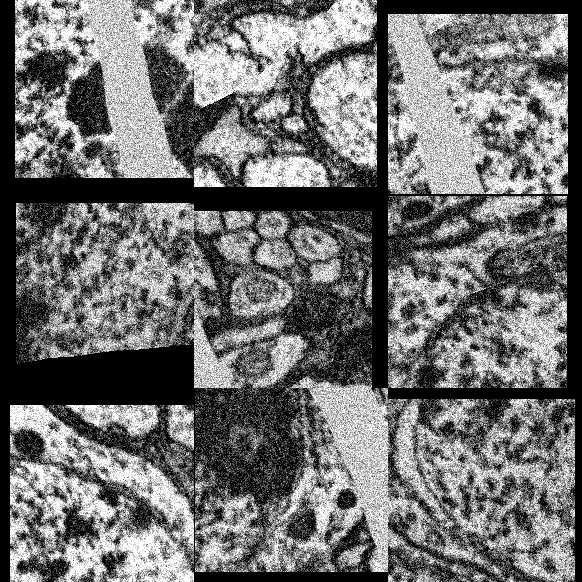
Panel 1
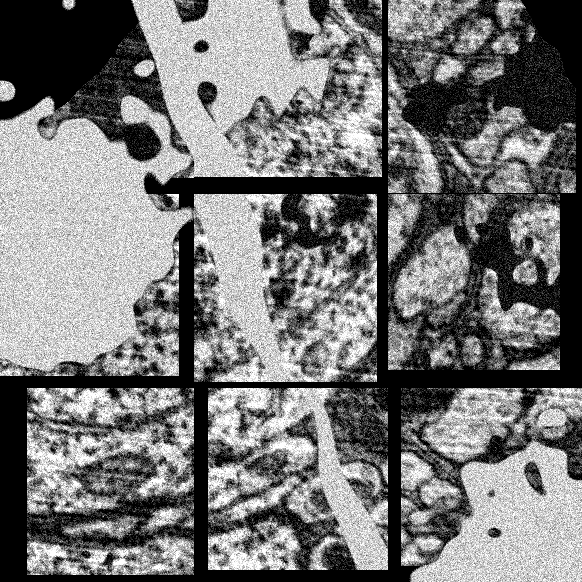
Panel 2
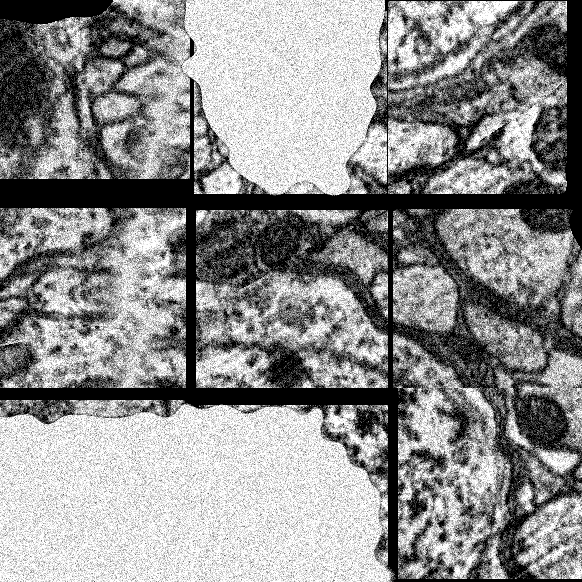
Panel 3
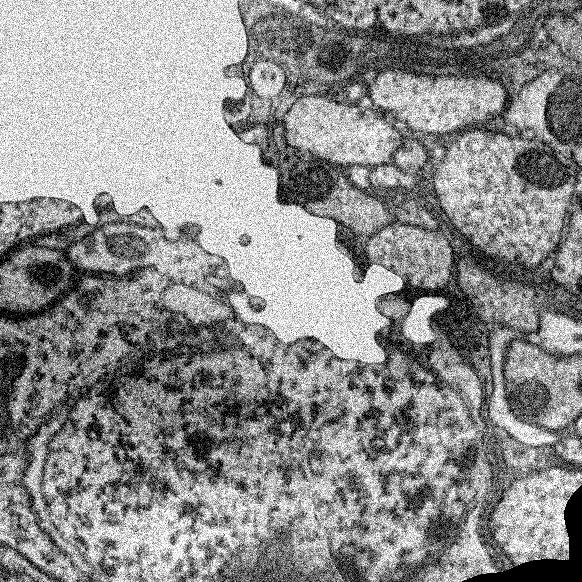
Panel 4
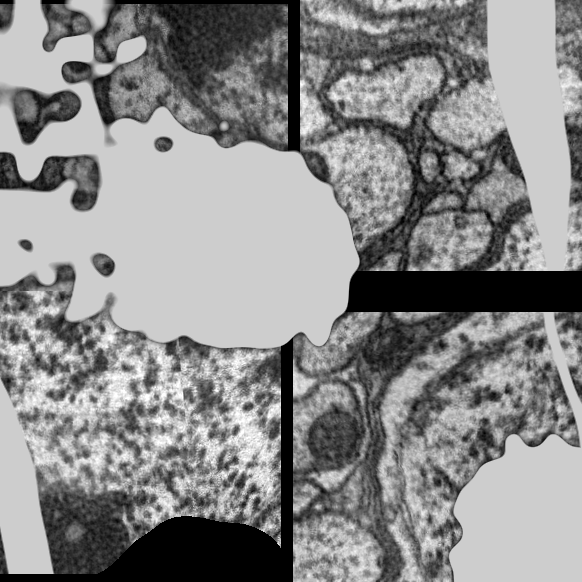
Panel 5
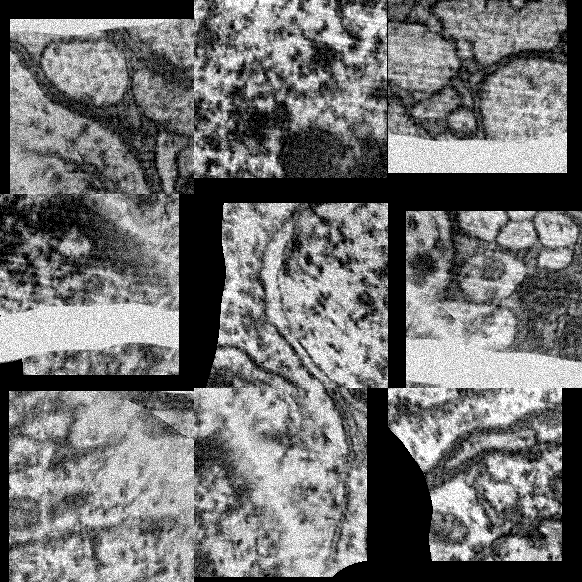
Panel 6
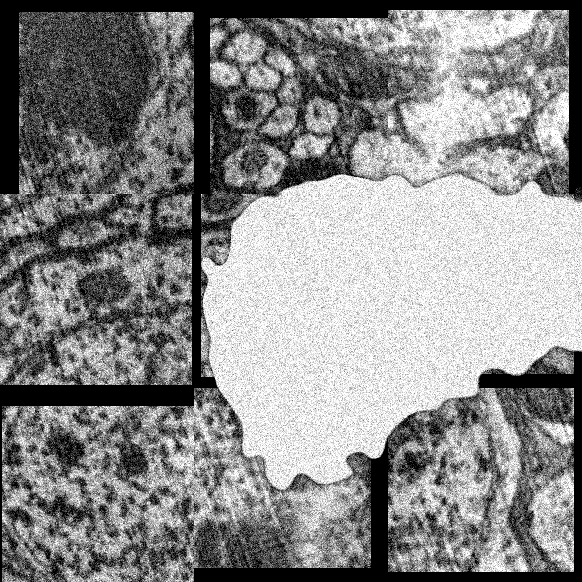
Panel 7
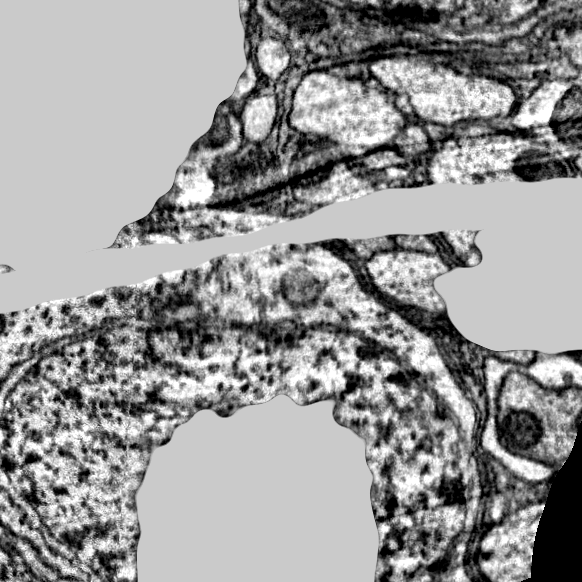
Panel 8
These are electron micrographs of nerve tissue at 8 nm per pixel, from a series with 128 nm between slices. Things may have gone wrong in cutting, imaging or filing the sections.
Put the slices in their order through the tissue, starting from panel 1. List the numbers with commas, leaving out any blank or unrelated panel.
1, 6, 7, 5, 2, 3, 8, 4

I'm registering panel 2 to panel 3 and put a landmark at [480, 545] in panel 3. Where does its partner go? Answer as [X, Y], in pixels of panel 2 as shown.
[329, 28]

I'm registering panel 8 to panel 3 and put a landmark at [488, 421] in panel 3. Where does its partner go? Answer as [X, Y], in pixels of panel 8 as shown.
[468, 422]

